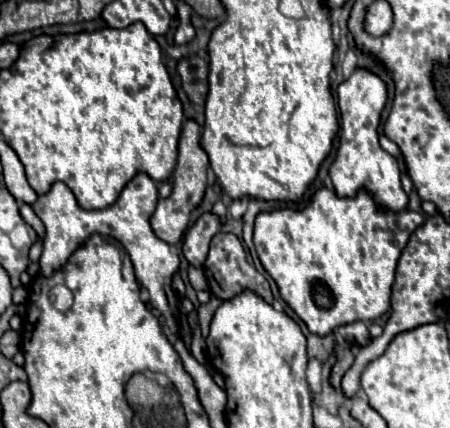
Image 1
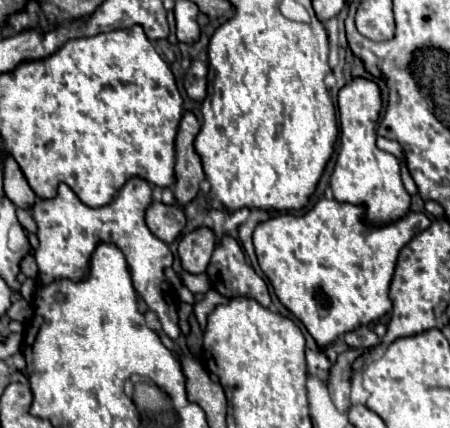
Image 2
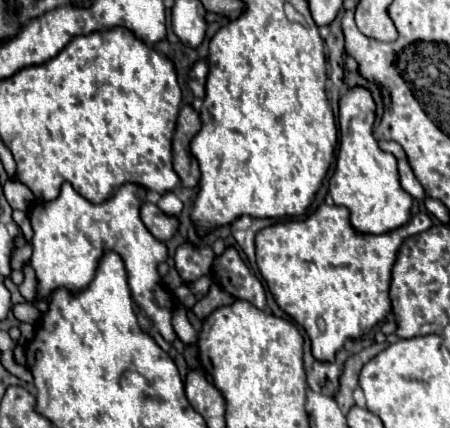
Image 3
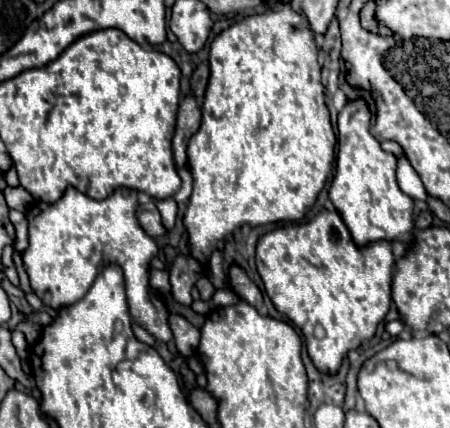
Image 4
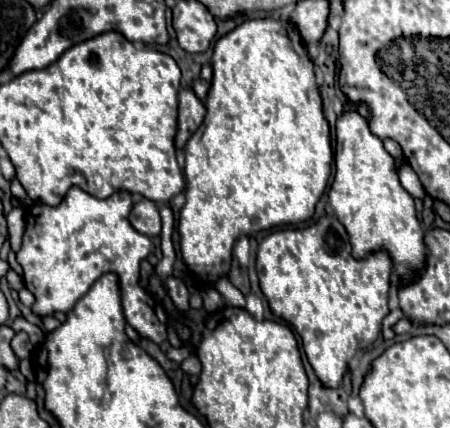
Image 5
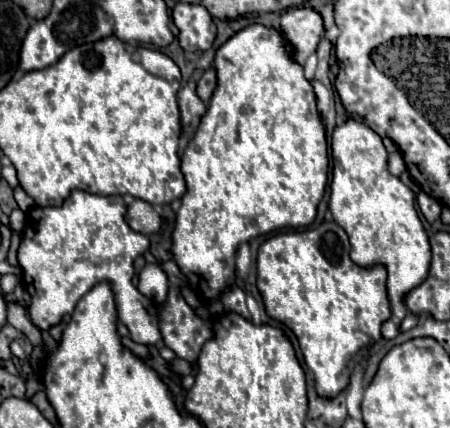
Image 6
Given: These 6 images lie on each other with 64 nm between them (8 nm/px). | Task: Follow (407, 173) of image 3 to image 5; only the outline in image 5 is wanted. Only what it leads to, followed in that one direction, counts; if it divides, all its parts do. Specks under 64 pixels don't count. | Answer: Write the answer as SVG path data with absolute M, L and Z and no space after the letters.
M404 164L402 168L400 168L400 172L398 172L398 176L400 176L400 182L402 182L402 186L414 196L414 198L424 198L426 194L424 194L424 188L422 188L422 184L420 184L420 180L418 180L418 176L416 176L416 172L408 166L408 164Z

